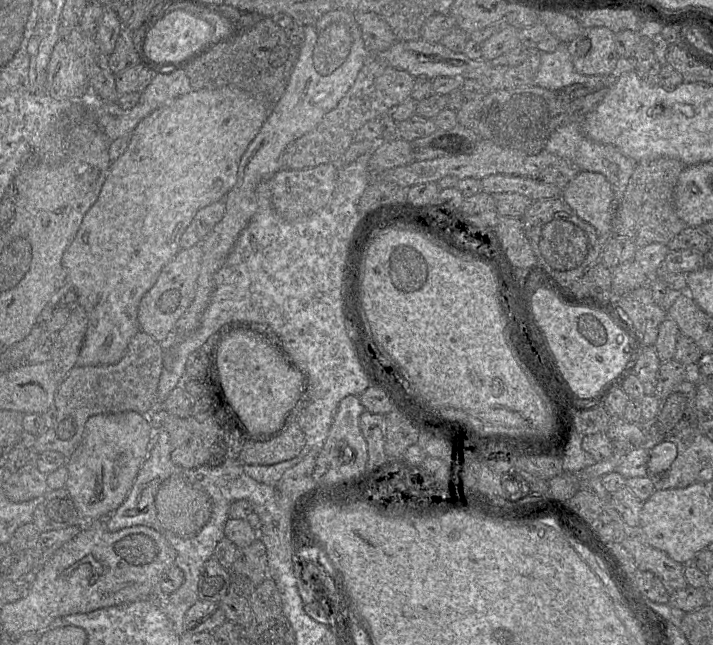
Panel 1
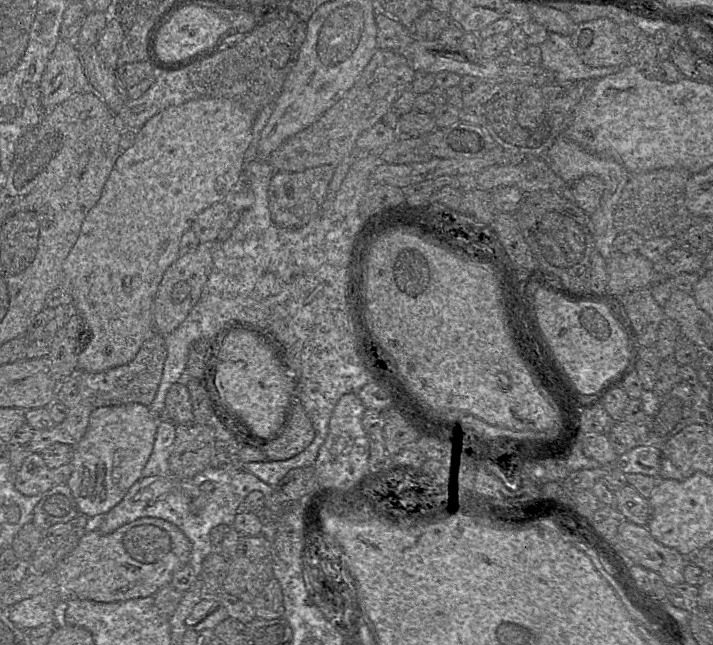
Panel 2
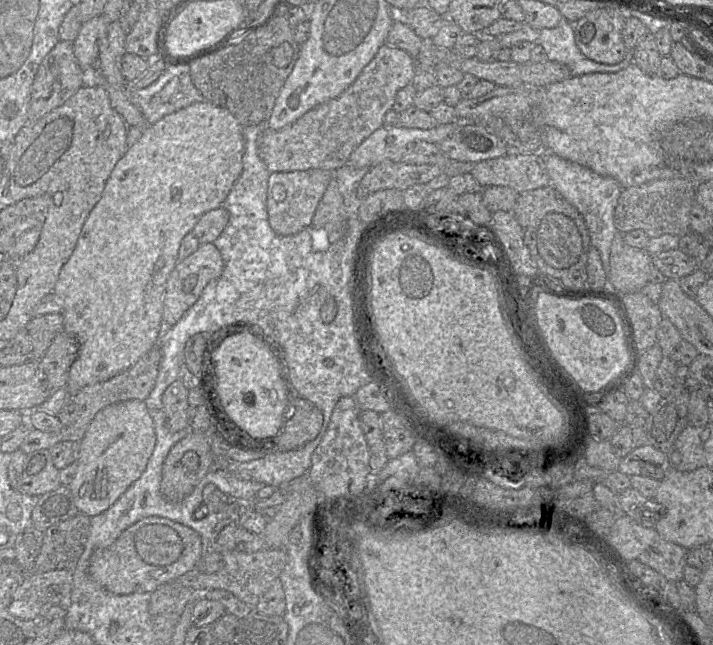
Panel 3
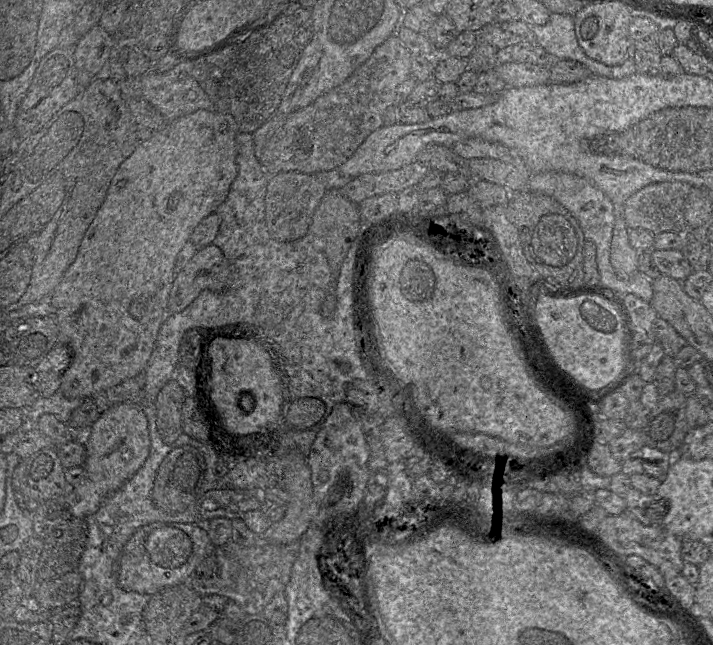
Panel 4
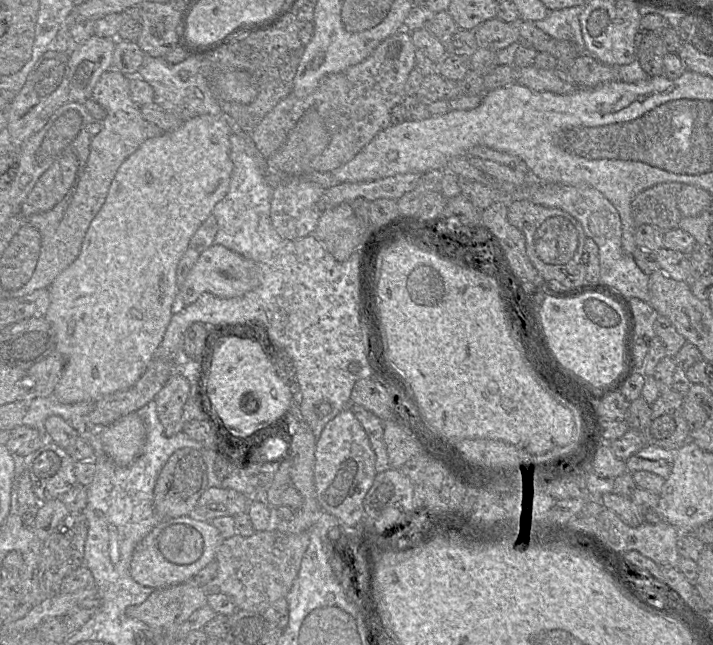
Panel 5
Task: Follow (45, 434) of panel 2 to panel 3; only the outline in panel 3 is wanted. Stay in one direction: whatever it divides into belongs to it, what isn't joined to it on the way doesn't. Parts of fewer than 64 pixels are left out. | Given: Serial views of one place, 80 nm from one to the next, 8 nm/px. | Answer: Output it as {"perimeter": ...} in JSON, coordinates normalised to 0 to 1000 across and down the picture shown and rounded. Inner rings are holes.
{"perimeter":[[[223,535],[213,538],[185,569],[158,586],[121,598],[107,611],[100,612],[100,625],[83,639],[81,651],[87,656],[87,665],[80,671],[65,671],[45,665],[28,690],[28,698],[41,704],[58,696],[70,696],[77,688],[93,684],[112,685],[122,664],[142,634],[173,622],[202,622],[215,605],[227,558],[227,546]]]}

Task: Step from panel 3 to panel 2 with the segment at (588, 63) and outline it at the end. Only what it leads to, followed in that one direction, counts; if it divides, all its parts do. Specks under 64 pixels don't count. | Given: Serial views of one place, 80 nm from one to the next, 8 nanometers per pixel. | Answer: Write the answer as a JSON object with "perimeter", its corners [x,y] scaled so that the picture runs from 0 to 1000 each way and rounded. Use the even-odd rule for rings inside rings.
{"perimeter":[[[777,50],[770,51],[757,73],[759,101],[777,115],[780,130],[801,130],[813,124],[844,121],[868,112],[874,102],[827,104],[813,91],[801,67],[799,56]]]}

